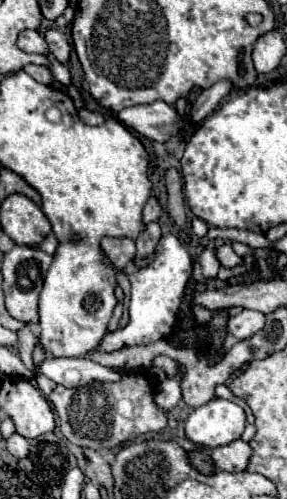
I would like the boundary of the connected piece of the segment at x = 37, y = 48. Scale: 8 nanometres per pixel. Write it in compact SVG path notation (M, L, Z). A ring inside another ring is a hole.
M26 29L18 35L18 47L26 53L40 53L40 55L48 53L48 43L38 31L32 31L32 29Z

